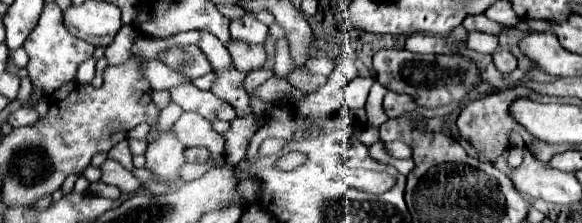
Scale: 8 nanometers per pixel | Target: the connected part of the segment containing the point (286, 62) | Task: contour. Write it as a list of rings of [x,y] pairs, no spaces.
[[[286,38],[278,39],[276,42],[274,73],[280,78],[288,75],[288,69],[293,69],[292,59],[290,58],[289,45]]]

